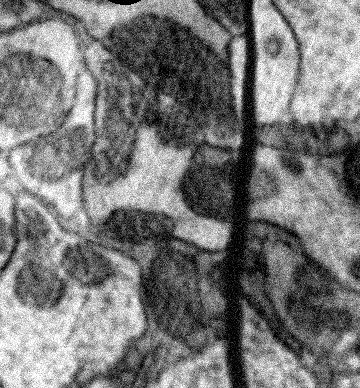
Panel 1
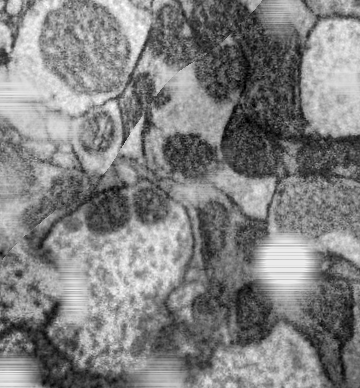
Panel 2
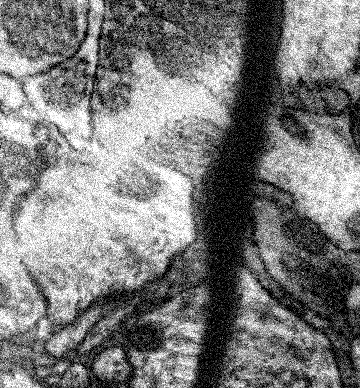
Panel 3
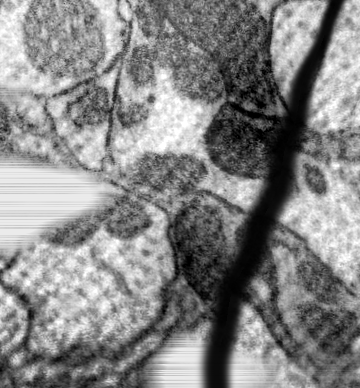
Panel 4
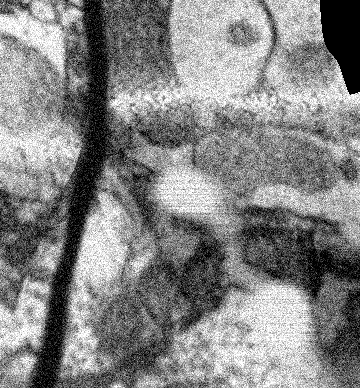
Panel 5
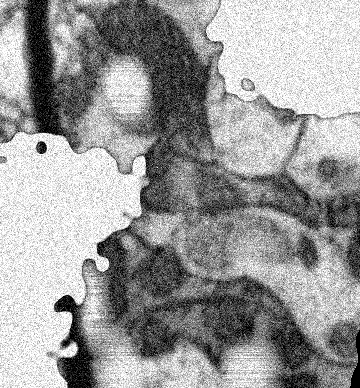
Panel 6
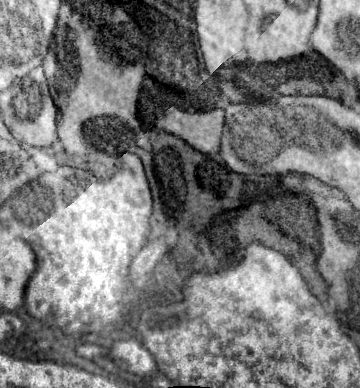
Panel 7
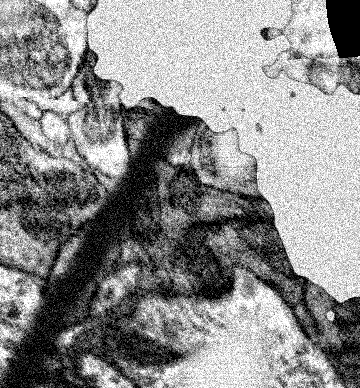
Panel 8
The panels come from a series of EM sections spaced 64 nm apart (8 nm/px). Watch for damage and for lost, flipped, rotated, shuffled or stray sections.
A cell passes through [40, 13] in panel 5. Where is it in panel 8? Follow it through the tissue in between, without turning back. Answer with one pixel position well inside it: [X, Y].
[80, 0]

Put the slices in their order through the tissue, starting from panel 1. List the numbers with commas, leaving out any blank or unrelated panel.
1, 3, 4, 6, 8, 7, 2, 5

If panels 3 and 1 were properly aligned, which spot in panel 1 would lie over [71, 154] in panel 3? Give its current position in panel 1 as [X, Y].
[59, 231]

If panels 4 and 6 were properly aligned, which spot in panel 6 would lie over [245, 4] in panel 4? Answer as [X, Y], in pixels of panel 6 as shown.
[185, 42]

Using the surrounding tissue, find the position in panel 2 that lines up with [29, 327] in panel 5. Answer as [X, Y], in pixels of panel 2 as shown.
[24, 307]

